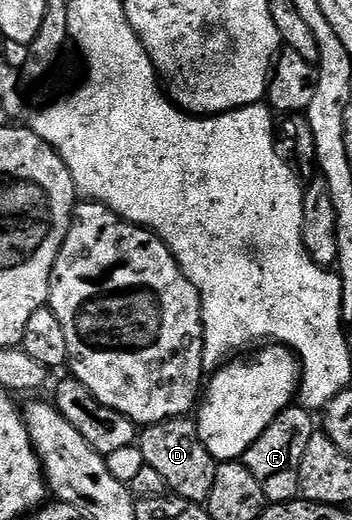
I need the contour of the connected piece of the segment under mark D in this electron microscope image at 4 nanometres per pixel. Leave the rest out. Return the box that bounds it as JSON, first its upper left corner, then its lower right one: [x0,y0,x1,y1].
[138,417,218,504]

